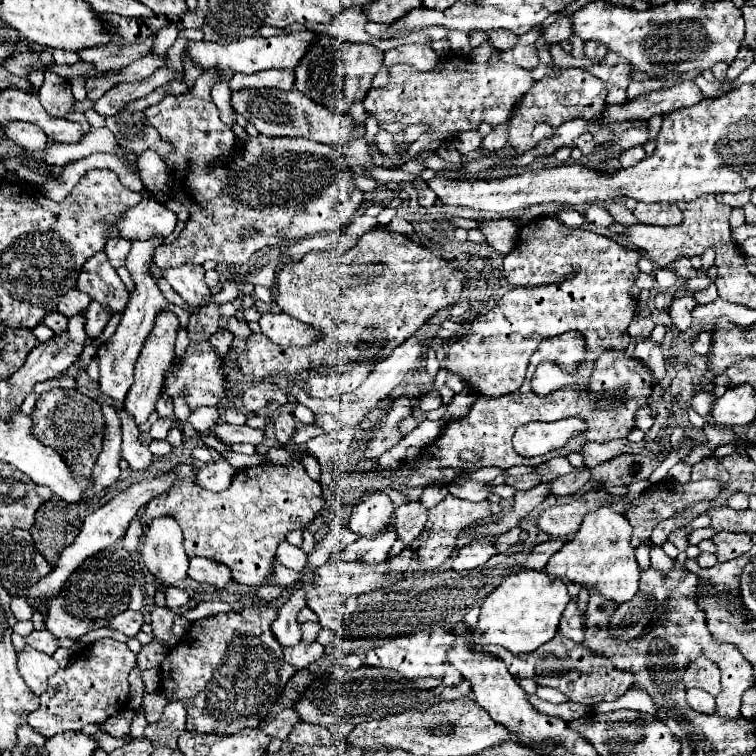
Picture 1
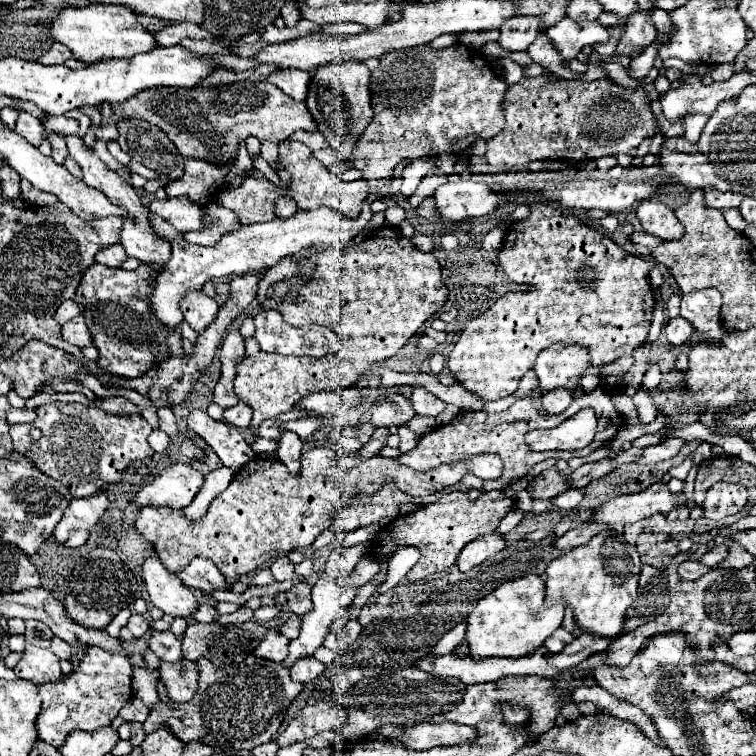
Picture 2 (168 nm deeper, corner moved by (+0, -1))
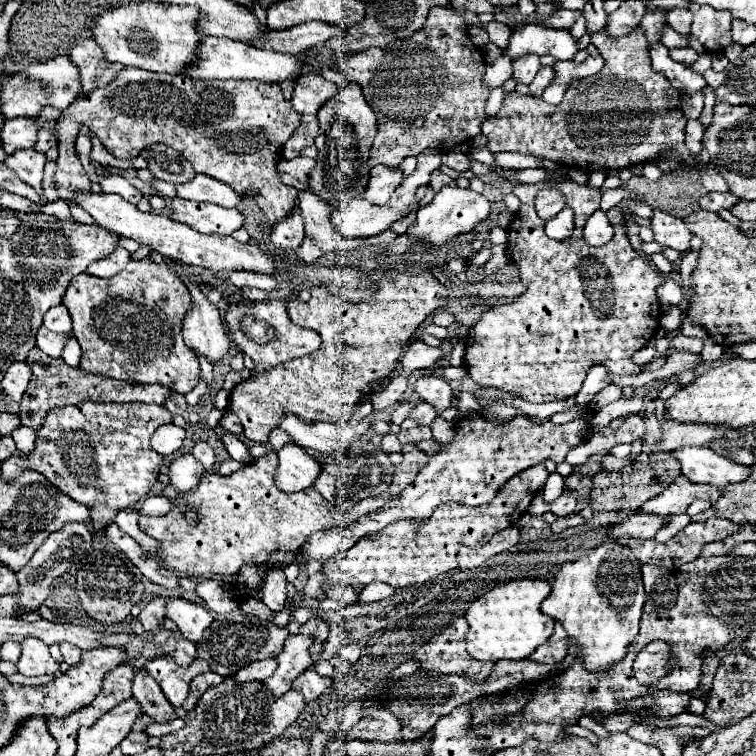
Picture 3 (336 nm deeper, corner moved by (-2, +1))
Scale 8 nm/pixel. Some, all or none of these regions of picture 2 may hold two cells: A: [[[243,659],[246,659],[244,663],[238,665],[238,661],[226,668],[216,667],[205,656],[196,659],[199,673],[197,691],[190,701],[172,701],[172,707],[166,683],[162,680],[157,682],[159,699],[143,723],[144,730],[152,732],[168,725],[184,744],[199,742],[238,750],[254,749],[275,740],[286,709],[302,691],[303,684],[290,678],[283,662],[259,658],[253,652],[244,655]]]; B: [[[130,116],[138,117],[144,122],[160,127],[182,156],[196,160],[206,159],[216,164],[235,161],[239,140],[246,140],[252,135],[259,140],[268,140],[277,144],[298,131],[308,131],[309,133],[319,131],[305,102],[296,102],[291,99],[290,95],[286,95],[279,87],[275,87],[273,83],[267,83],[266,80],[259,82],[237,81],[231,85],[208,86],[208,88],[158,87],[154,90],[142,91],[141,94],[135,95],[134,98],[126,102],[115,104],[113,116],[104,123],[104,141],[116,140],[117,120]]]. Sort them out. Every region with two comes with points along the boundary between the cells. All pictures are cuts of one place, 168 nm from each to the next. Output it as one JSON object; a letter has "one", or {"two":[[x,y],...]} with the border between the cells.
{"A":"one","B":"one"}

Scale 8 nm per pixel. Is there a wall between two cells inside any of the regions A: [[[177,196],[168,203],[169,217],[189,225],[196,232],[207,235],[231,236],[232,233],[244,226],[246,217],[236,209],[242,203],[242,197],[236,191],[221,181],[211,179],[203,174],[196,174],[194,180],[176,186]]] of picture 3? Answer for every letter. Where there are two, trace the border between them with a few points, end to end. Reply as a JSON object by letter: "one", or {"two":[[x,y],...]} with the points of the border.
{"A":{"two":[[177,196],[206,201],[235,208]]}}

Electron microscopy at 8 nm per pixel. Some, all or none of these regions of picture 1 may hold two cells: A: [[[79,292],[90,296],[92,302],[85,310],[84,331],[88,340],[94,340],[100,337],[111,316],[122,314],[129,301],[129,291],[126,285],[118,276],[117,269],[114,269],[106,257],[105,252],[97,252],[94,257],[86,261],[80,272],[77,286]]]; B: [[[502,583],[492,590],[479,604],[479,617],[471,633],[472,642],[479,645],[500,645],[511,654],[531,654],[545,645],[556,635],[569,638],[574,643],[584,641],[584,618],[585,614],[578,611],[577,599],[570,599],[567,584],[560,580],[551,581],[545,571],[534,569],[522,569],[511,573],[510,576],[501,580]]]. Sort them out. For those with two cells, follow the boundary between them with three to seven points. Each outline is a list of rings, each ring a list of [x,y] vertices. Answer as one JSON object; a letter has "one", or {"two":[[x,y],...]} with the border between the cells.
{"A":{"two":[[92,301],[97,301],[111,315]]},"B":{"two":[[570,599],[565,605],[557,623],[557,634]]}}

